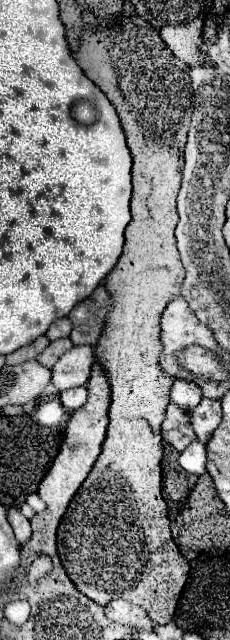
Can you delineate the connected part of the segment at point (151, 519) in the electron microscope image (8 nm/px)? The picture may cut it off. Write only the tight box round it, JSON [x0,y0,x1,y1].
[57,16,193,624]

